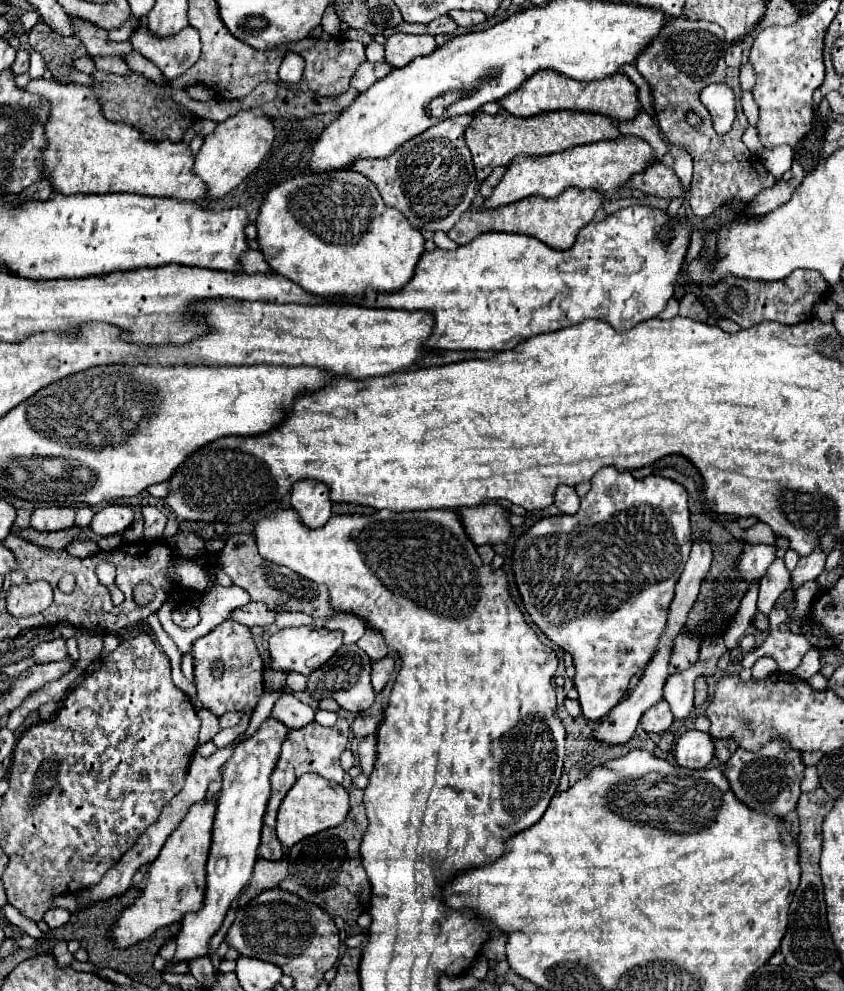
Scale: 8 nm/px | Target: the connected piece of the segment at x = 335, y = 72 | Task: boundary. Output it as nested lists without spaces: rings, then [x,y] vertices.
[[[304,38],[296,44],[290,46],[292,52],[300,54],[306,62],[304,68],[304,76],[302,80],[296,84],[296,90],[312,90],[320,96],[338,96],[342,92],[346,92],[350,88],[350,78],[354,76],[354,70],[366,62],[366,52],[364,52],[364,44],[362,42],[352,42],[352,40],[316,40],[316,38]]]

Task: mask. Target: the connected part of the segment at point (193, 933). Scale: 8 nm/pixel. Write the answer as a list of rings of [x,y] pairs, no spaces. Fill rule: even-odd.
[[[266,718],[256,730],[256,734],[244,740],[242,744],[238,744],[230,762],[222,766],[222,792],[218,798],[212,846],[208,856],[206,900],[202,910],[194,914],[186,914],[182,918],[182,930],[176,938],[178,948],[174,954],[174,962],[182,962],[182,960],[190,962],[192,958],[200,958],[208,954],[208,942],[212,934],[220,928],[232,900],[248,884],[252,876],[252,866],[258,858],[262,818],[270,798],[270,774],[274,772],[280,746],[288,734],[290,734],[288,726],[282,726],[282,722],[278,722],[276,718]]]

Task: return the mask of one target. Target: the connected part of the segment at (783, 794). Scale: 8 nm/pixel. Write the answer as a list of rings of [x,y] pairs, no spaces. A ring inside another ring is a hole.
[[[770,740],[768,744],[764,744],[758,752],[750,752],[750,750],[744,750],[744,748],[738,748],[730,760],[726,762],[724,766],[724,776],[726,780],[730,782],[730,788],[734,792],[734,796],[744,802],[750,810],[754,812],[768,812],[770,816],[778,816],[778,818],[784,818],[788,812],[796,810],[796,802],[802,794],[800,790],[800,782],[804,778],[804,770],[806,770],[806,764],[802,762],[802,752],[800,750],[794,750],[786,740]]]

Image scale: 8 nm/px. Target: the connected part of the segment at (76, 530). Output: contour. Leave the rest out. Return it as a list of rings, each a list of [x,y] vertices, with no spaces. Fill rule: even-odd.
[[[74,526],[60,532],[38,532],[38,530],[26,528],[26,530],[20,530],[20,536],[28,542],[34,542],[50,550],[66,550],[74,540],[82,540],[82,528]]]

